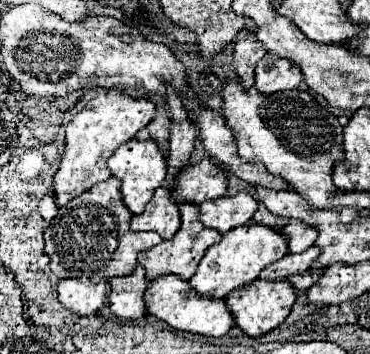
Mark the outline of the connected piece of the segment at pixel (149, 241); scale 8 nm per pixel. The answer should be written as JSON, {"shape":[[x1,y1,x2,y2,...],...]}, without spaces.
{"shape":[[114,176,72,198,44,232,44,250,50,256,52,272,58,278,90,278,92,282,108,282,114,276,134,272,138,254,160,244,162,238,156,232,132,232,130,218,132,214,122,202,120,182]]}

